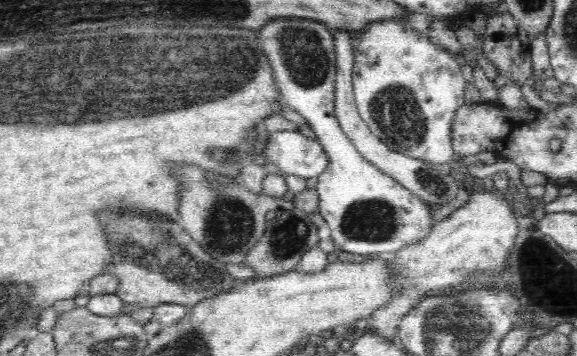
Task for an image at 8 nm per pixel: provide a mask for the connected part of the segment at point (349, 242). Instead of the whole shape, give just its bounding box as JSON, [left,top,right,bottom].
[259,20,433,257]

